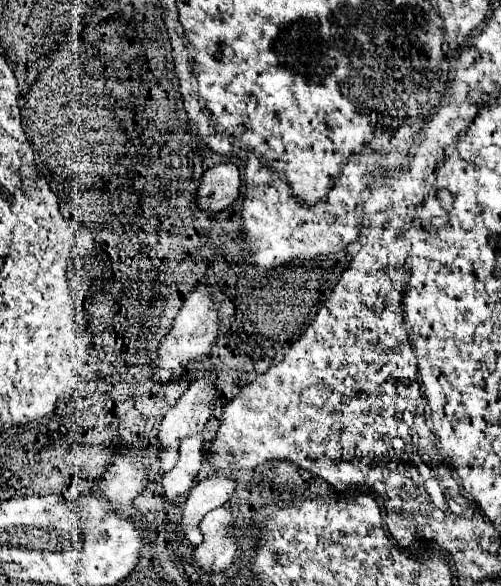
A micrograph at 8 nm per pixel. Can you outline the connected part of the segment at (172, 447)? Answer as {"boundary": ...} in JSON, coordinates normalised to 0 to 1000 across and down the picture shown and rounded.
{"boundary":[[[395,633],[391,637],[391,647],[387,654],[375,660],[375,667],[355,681],[351,695],[343,695],[331,712],[323,715],[319,722],[319,735],[315,735],[315,753],[319,753],[319,770],[323,770],[323,794],[319,800],[323,804],[339,804],[355,783],[355,766],[359,766],[359,753],[367,746],[379,746],[383,739],[395,739],[411,729],[415,715],[423,712],[423,701],[427,701],[427,674],[431,674],[431,657],[427,657],[427,647],[423,640],[435,640],[431,633]]]}

